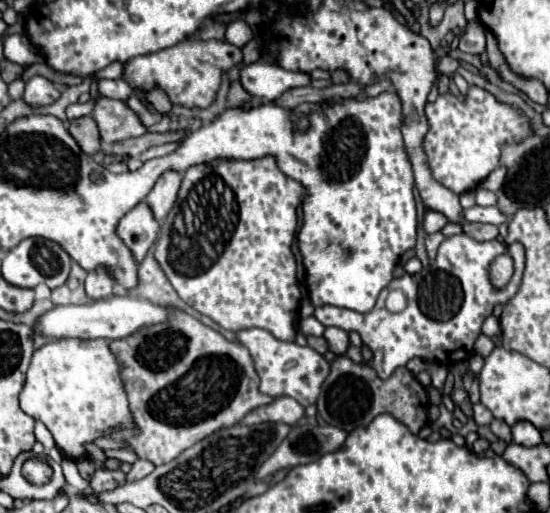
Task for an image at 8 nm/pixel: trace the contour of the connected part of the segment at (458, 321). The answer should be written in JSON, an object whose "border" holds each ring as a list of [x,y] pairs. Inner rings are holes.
{"border":[[[456,234],[456,236],[446,238],[440,244],[438,256],[428,268],[424,268],[422,272],[418,272],[414,276],[404,274],[402,278],[394,278],[392,284],[388,284],[380,292],[378,302],[372,312],[360,314],[354,310],[322,306],[322,308],[316,308],[314,316],[324,326],[336,326],[336,328],[342,326],[342,330],[358,332],[364,346],[368,346],[372,350],[372,360],[368,364],[376,370],[376,374],[380,378],[388,378],[396,368],[406,366],[408,360],[412,360],[416,356],[430,364],[450,366],[456,360],[472,356],[472,346],[480,334],[484,318],[488,314],[492,314],[492,306],[496,304],[496,300],[500,300],[500,304],[506,304],[516,294],[520,278],[522,278],[522,270],[524,270],[522,244],[514,242],[512,246],[504,246],[498,240],[478,242],[468,234]],[[500,254],[508,254],[514,260],[516,270],[514,270],[508,286],[504,286],[504,290],[492,290],[492,280],[488,278],[488,266],[492,264],[492,258],[498,258]],[[394,288],[402,290],[408,298],[406,310],[402,310],[398,314],[388,312],[384,308],[386,292],[390,292]],[[442,290],[462,290],[462,302],[460,302],[458,310],[454,308],[450,312],[452,316],[448,320],[440,318],[434,322],[434,300],[442,300]]]}

